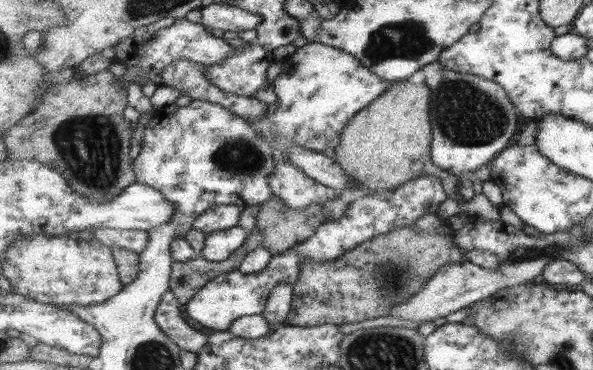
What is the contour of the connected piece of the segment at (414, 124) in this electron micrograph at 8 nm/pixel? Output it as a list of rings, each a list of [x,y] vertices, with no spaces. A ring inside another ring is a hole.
[[[399,81],[381,98],[373,101],[347,124],[341,134],[341,142],[335,148],[335,161],[347,171],[359,189],[371,191],[395,190],[411,180],[426,176],[439,176],[451,197],[461,203],[467,198],[459,193],[461,176],[448,172],[435,165],[431,157],[434,134],[430,115],[430,102],[433,100],[427,85],[413,85]]]

